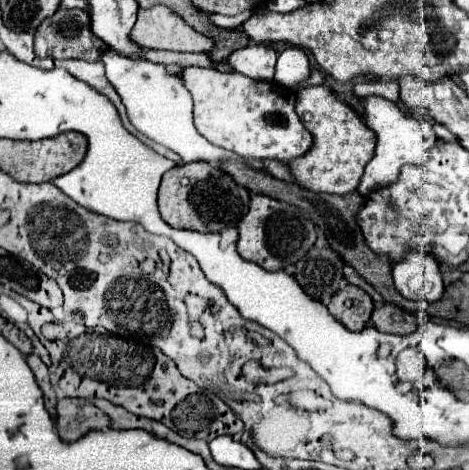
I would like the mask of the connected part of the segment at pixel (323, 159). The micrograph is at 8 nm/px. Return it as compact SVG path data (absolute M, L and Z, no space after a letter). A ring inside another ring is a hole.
M314 85L298 91L296 113L302 115L304 111L312 113L312 119L304 121L304 127L314 135L314 151L310 151L310 155L304 155L304 159L298 159L298 163L290 163L298 185L314 193L346 195L356 191L364 167L374 155L376 135L350 105L346 105L324 85Z

